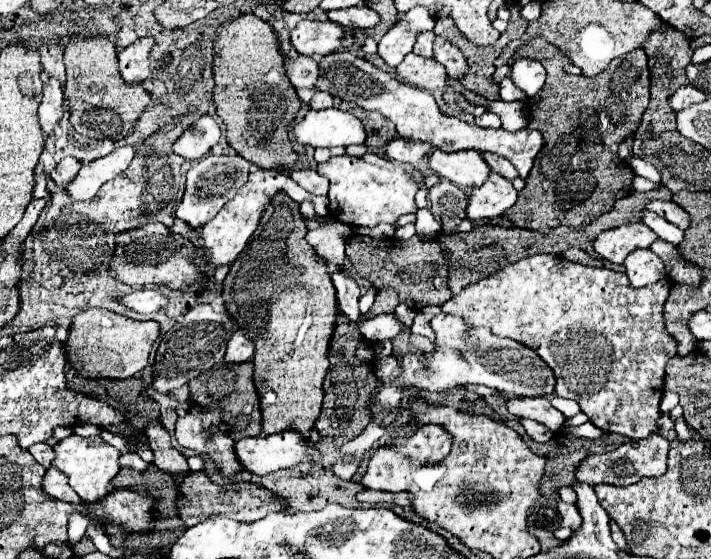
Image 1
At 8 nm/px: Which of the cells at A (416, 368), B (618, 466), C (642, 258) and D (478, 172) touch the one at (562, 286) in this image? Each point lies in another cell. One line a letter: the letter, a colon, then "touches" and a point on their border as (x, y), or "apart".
A: touches (507, 338)
B: touches (645, 437)
C: touches (641, 286)
D: apart

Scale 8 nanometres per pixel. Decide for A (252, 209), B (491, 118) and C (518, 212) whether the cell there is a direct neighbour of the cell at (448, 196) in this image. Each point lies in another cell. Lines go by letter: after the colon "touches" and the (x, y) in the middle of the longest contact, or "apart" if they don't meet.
A: apart
B: apart
C: apart

